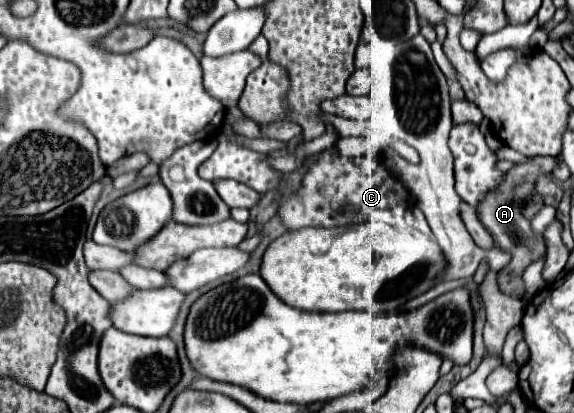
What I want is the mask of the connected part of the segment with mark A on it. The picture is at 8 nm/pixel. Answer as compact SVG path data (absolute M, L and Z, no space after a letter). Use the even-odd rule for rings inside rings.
M533 156L529 162L517 162L505 172L501 180L501 192L489 192L489 196L475 206L477 218L493 238L493 248L501 248L511 254L511 262L503 268L503 272L509 276L521 276L521 272L525 272L533 260L541 260L541 256L547 254L547 242L543 234L535 234L531 220L525 220L525 200L529 200L529 196L535 192L539 176L551 174L555 166L557 158L553 156Z

